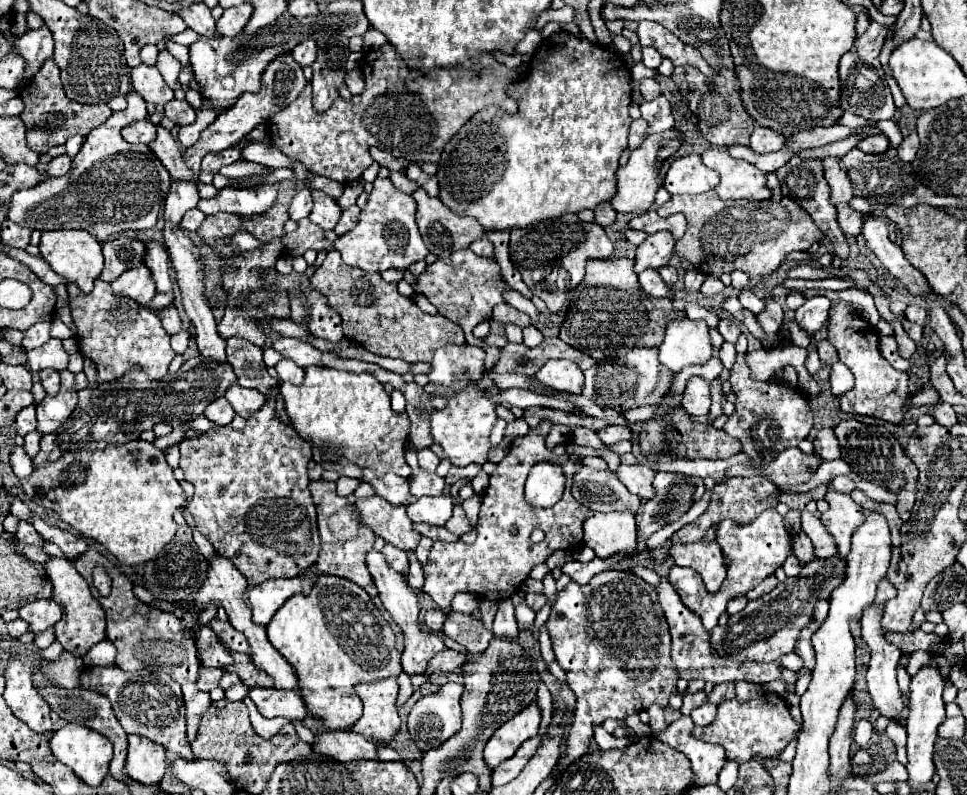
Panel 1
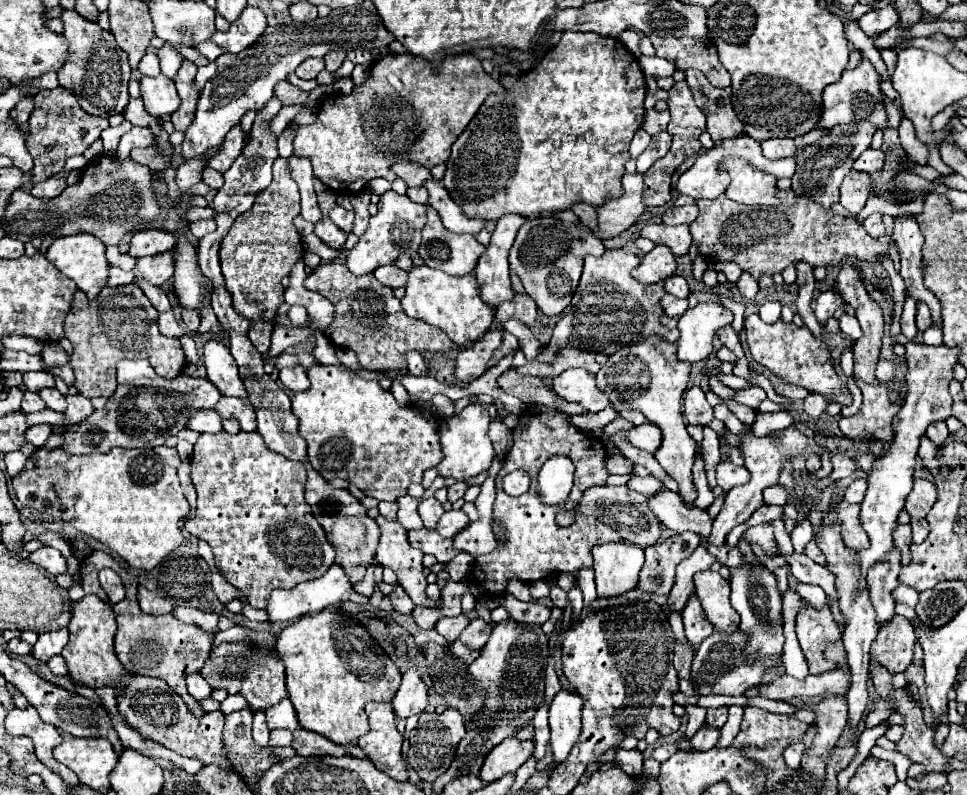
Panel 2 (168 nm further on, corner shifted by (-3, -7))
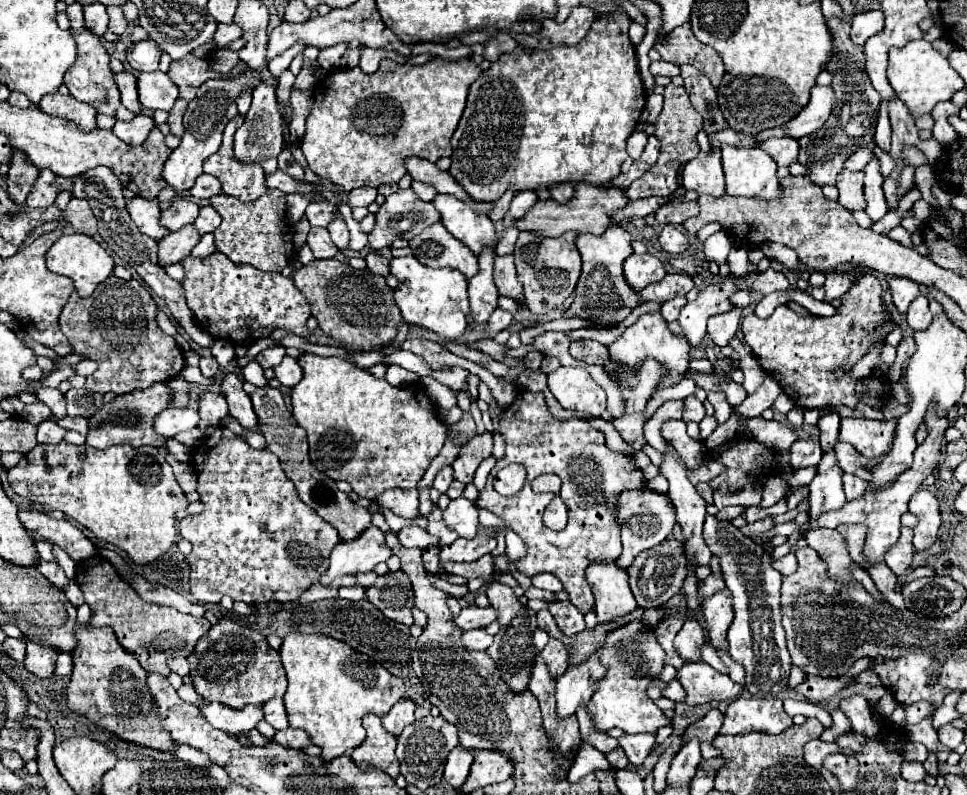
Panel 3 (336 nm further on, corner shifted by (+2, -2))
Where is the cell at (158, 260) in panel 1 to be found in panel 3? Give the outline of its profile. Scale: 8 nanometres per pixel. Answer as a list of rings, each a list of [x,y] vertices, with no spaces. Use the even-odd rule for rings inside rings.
[[[133,197],[127,201],[127,213],[135,221],[141,233],[153,237],[155,241],[163,239],[169,231],[159,225],[159,205],[157,199],[143,199],[143,197]]]

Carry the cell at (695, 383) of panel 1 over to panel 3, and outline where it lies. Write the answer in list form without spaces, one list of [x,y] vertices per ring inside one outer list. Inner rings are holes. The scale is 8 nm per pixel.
[[[695,395],[687,397],[687,399],[685,399],[685,413],[683,413],[683,421],[685,421],[685,423],[689,423],[689,421],[699,423],[703,417],[705,417],[705,407],[703,407],[703,403],[701,403]]]

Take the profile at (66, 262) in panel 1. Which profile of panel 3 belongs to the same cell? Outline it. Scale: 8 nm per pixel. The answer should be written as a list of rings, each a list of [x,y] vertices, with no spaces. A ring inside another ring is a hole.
[[[71,233],[71,235],[63,235],[59,241],[53,243],[53,247],[49,249],[49,253],[45,255],[47,261],[47,269],[59,275],[67,275],[69,279],[73,279],[73,285],[79,293],[79,297],[89,297],[93,293],[93,289],[103,283],[111,271],[113,271],[113,257],[89,235],[83,233]]]

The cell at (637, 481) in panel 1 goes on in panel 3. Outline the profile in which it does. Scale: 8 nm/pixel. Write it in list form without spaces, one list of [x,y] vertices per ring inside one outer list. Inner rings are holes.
[[[715,517],[705,519],[703,537],[719,557],[725,585],[733,593],[735,619],[729,627],[729,655],[733,661],[741,663],[747,671],[745,689],[751,695],[777,695],[787,687],[787,677],[791,671],[791,657],[785,645],[785,633],[779,615],[779,589],[781,573],[771,567],[771,557],[759,545],[751,545],[737,527],[729,521],[719,521]]]

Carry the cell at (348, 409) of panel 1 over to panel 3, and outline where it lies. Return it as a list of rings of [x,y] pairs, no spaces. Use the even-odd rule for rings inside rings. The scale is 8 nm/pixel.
[[[301,353],[297,357],[297,363],[303,369],[305,379],[301,379],[291,393],[293,417],[297,419],[299,427],[307,431],[309,455],[313,465],[335,481],[347,481],[359,497],[367,497],[369,501],[373,501],[387,489],[417,487],[419,479],[447,439],[447,427],[439,421],[437,409],[427,397],[425,387],[393,387],[385,379],[377,379],[369,371],[359,369],[341,357],[319,357],[313,353]]]

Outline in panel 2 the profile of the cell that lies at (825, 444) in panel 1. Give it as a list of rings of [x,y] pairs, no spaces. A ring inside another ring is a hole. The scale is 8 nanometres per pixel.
[[[832,454],[832,474],[830,474],[830,480],[838,480],[838,478],[846,478],[850,476],[858,466],[856,462],[846,456],[846,454]]]

